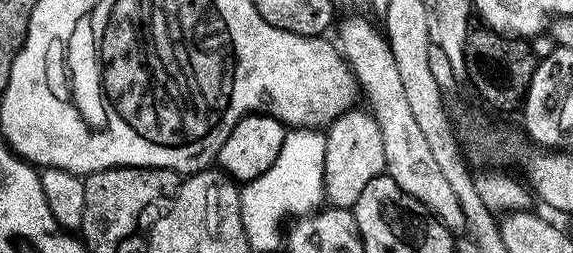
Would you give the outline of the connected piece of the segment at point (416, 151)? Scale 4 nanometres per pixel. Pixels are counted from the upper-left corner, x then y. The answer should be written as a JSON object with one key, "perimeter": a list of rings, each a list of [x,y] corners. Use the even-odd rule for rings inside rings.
{"perimeter":[[[344,19],[340,23],[339,48],[349,67],[355,82],[364,86],[364,95],[368,98],[367,106],[373,117],[378,121],[382,129],[382,149],[386,153],[384,170],[406,193],[422,205],[432,210],[433,215],[441,223],[450,221],[450,229],[460,229],[465,226],[465,204],[460,203],[454,189],[450,187],[450,181],[441,172],[436,158],[430,149],[426,136],[418,127],[418,121],[414,121],[414,113],[410,111],[410,101],[406,99],[406,89],[402,87],[402,77],[398,74],[398,61],[394,61],[389,40],[368,19]]]}

